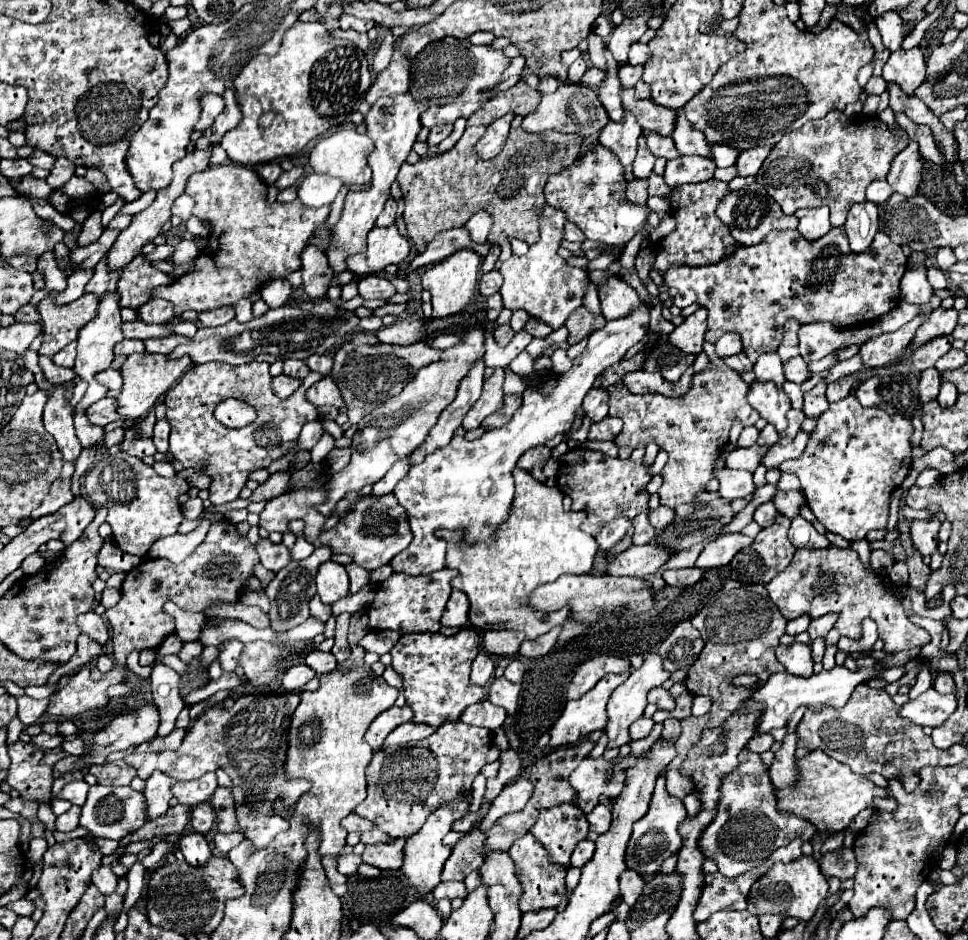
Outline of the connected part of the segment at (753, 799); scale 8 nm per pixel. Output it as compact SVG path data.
M747 747L739 753L739 765L733 773L727 773L721 781L721 799L717 803L717 813L713 821L703 829L699 837L701 851L713 859L719 873L725 877L737 877L753 867L761 865L761 859L769 859L773 851L791 843L793 839L809 841L813 837L815 825L805 819L785 813L777 807L777 795L769 777L769 769L759 753Z

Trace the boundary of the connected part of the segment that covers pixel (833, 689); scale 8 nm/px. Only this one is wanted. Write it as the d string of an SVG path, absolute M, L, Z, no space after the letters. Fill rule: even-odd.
M871 657L857 659L857 667L859 667L857 671L849 671L847 667L833 667L829 671L823 669L821 673L815 673L809 679L801 679L801 677L789 675L789 673L771 675L769 681L751 695L751 701L765 703L765 709L759 715L755 733L761 735L761 733L769 733L771 729L785 727L789 723L789 717L799 707L807 707L811 711L821 711L821 709L827 709L827 707L843 707L847 703L847 699L849 699L849 693L853 693L853 687L877 677L877 671L873 669L875 659L871 659Z

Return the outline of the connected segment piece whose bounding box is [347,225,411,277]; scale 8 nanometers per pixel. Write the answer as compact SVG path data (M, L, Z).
M373 227L367 239L367 251L347 257L347 269L357 277L383 271L391 263L401 263L411 251L411 243L399 235L397 227Z

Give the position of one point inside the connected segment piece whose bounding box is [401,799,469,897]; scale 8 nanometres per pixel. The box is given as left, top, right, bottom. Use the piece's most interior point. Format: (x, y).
(424, 857)

